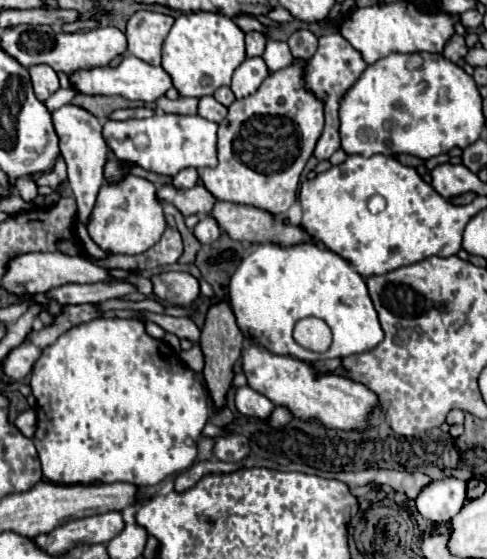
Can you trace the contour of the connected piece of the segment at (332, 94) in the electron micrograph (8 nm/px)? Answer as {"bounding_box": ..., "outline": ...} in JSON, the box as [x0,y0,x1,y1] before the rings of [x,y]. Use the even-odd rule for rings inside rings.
{"bounding_box":[305,32,367,160],"outline":[[[339,32],[327,34],[319,38],[319,48],[315,56],[309,60],[305,68],[305,80],[307,88],[315,92],[321,100],[325,100],[325,130],[315,146],[315,156],[317,160],[329,160],[335,150],[339,150],[339,136],[337,136],[337,104],[341,100],[341,92],[361,76],[361,72],[367,68],[367,62],[363,60],[361,52],[357,52]]]}

